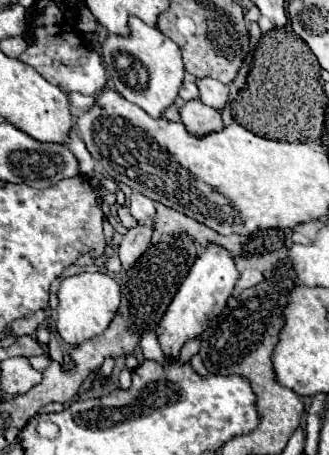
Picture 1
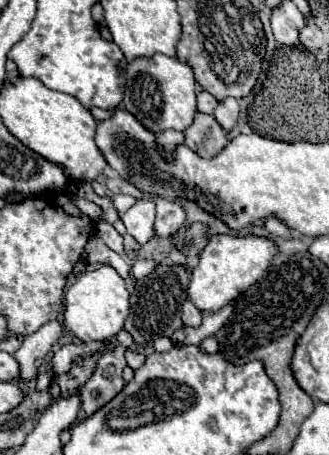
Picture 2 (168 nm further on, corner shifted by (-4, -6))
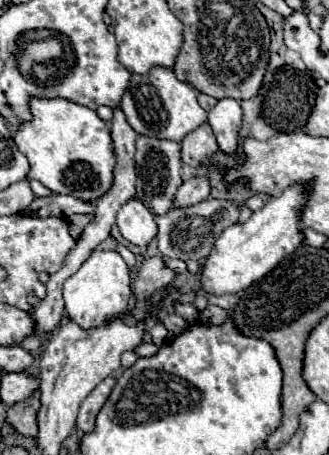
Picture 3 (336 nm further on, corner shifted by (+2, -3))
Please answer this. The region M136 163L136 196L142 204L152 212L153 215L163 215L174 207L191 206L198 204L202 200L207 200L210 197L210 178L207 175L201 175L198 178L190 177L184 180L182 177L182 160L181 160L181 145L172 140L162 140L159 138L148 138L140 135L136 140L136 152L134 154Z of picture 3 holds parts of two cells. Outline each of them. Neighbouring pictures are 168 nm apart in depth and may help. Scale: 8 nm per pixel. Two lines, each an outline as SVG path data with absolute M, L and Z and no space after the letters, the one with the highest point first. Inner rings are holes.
M140 135L136 140L136 196L153 215L163 215L174 208L177 189L185 181L182 177L181 145L172 140L148 138Z
M201 175L198 178L190 177L177 189L174 197L174 207L191 206L210 197L210 178Z

